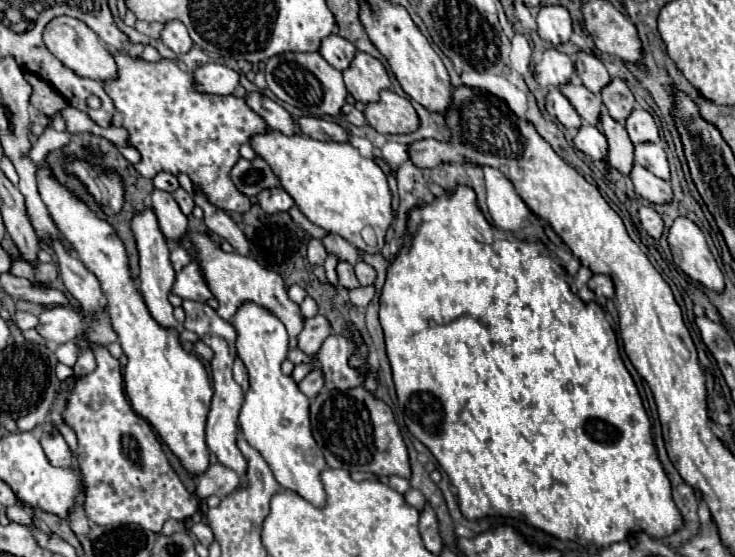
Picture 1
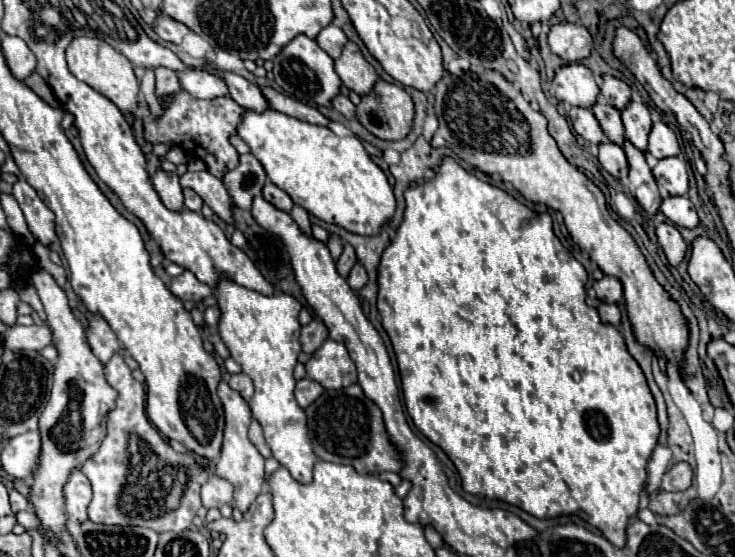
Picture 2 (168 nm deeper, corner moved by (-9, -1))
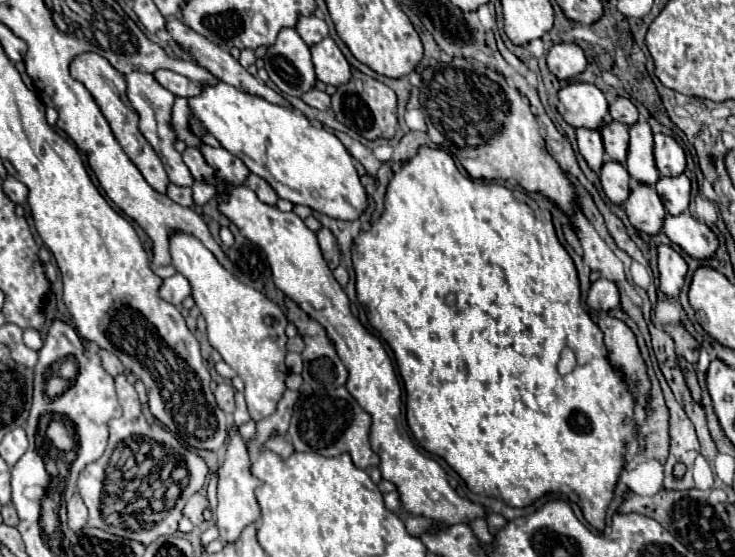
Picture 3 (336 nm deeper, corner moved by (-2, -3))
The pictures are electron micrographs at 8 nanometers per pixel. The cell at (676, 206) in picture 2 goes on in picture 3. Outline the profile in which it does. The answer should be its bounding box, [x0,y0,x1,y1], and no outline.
[663,213,719,261]

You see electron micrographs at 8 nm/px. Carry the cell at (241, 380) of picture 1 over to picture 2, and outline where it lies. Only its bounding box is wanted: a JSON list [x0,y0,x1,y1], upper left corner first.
[230,373,254,401]

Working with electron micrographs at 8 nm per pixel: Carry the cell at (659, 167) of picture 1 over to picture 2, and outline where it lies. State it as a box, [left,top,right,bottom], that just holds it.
[652,157,688,195]

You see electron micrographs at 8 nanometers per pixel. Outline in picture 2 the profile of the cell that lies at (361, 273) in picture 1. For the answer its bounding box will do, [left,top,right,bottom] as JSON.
[348,263,368,291]

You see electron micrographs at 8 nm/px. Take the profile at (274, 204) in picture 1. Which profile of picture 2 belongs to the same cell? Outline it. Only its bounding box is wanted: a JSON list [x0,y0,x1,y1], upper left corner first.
[262,183,294,211]

